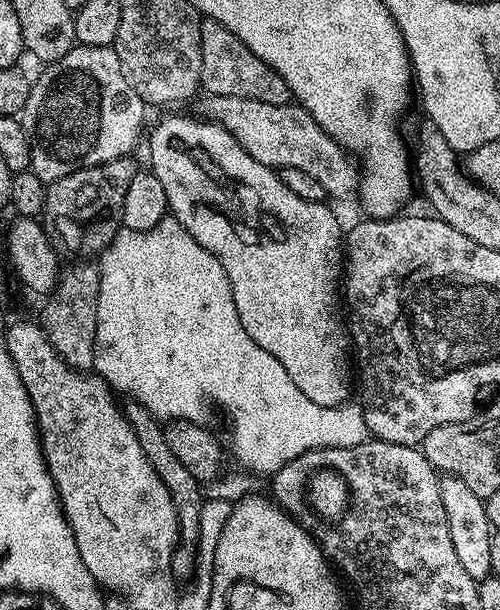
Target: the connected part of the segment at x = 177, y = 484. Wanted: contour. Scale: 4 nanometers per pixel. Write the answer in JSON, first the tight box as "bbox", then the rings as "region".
{"bbox":[123,401,202,580],"region":[[[129,401],[127,405],[123,407],[123,411],[128,417],[128,423],[138,436],[138,444],[142,444],[142,452],[146,452],[150,464],[154,464],[154,472],[158,472],[162,484],[166,486],[166,492],[170,494],[170,500],[174,502],[174,512],[178,518],[178,528],[180,529],[180,541],[177,542],[176,551],[172,557],[172,573],[180,580],[191,579],[192,575],[196,573],[200,552],[198,520],[202,505],[201,483],[197,482],[194,476],[190,476],[190,472],[186,472],[186,468],[178,461],[178,456],[174,456],[174,452],[170,452],[170,444],[166,444],[161,419],[157,418],[155,414],[151,414],[141,402]]]}

